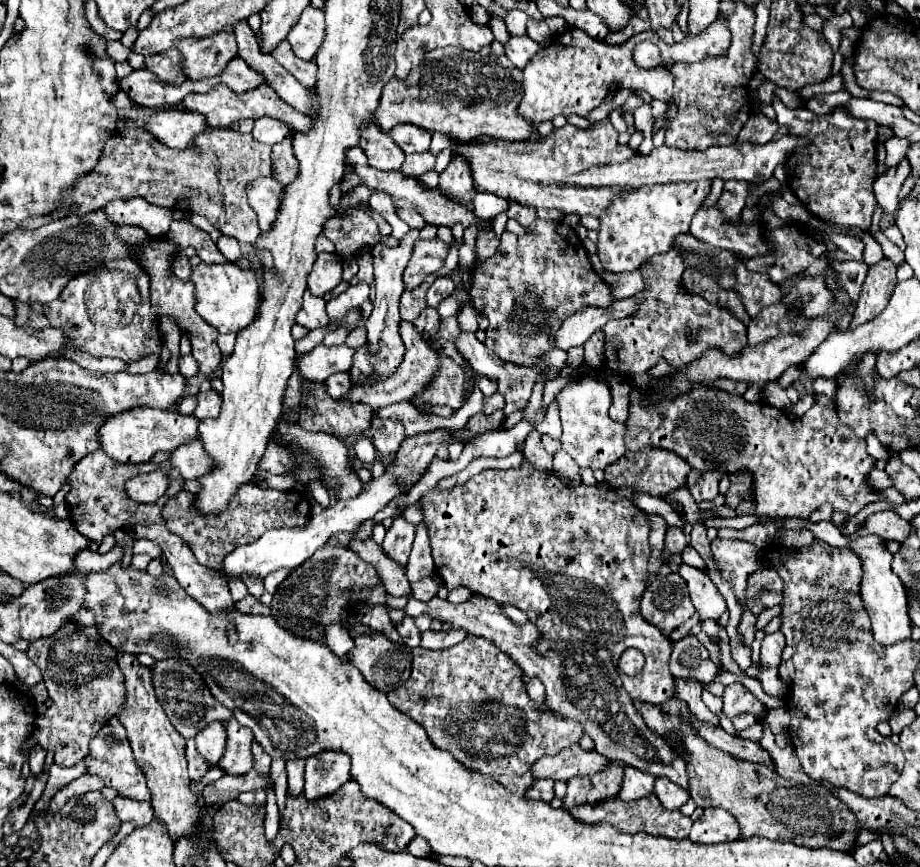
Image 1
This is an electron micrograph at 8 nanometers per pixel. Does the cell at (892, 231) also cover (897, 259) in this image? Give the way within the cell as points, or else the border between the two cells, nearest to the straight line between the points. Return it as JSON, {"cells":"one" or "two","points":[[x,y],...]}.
{"cells":"two","points":[[883,231],[884,235],[887,236],[887,238],[890,241],[895,243],[904,252]]}

